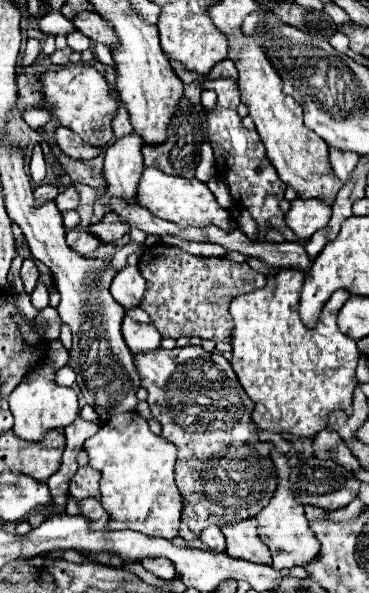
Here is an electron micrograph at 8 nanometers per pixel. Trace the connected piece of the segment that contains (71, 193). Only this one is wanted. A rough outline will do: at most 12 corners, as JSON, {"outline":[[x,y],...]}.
{"outline":[[67,188],[55,198],[57,208],[75,210],[79,194],[75,188]]}

